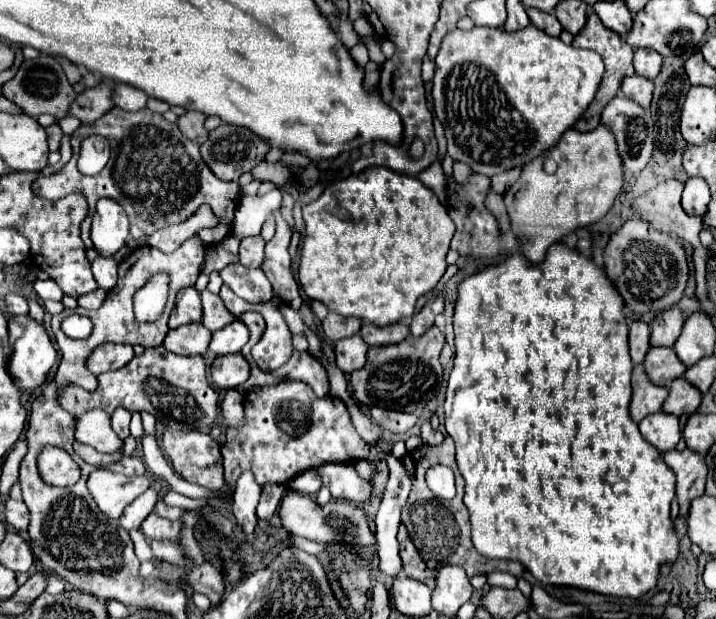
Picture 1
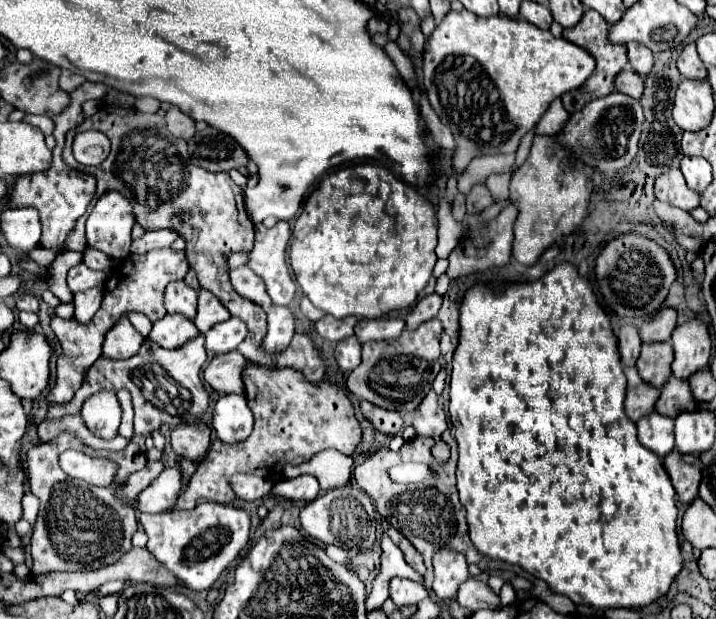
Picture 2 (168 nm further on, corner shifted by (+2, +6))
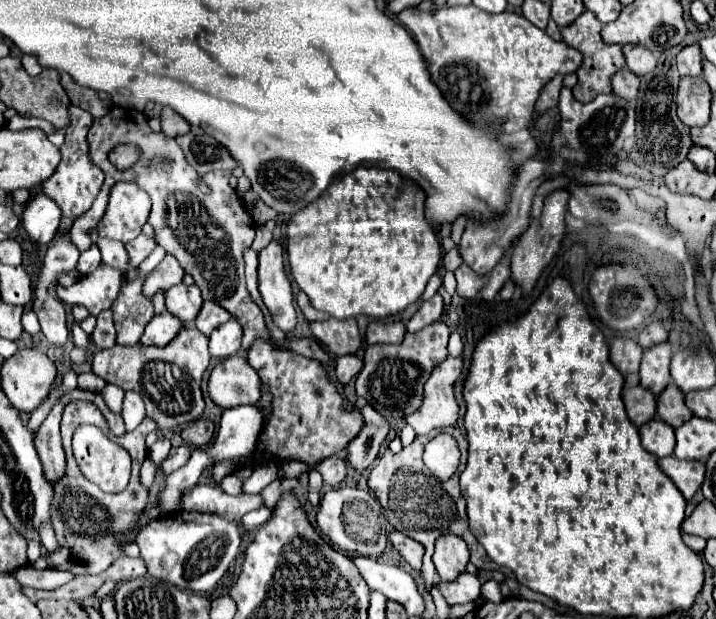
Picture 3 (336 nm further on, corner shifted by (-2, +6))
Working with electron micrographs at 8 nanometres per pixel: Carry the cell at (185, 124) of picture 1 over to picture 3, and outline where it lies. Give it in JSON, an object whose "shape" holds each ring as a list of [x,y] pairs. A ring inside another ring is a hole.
{"shape":[[[165,107],[161,113],[161,129],[167,137],[179,137],[179,135],[189,133],[189,123],[179,113]]]}

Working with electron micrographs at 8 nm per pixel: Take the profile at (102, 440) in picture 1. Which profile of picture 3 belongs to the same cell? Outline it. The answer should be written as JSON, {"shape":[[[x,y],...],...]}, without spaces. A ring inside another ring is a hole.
{"shape":[[[105,385],[103,391],[101,391],[103,401],[107,403],[109,411],[115,413],[115,415],[121,415],[121,409],[123,409],[123,395],[125,395],[125,391],[123,391],[121,387],[117,387],[117,385]]]}

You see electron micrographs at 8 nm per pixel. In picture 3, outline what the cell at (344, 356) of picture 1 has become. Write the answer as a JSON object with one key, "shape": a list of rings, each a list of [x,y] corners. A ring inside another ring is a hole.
{"shape":[[[345,355],[345,357],[337,357],[337,367],[335,367],[335,375],[337,379],[345,385],[349,383],[359,371],[361,371],[363,361],[357,355]]]}

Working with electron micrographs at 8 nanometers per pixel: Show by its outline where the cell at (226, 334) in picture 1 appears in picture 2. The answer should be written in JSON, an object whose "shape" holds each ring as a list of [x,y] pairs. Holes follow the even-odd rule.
{"shape":[[[231,317],[223,323],[213,325],[205,333],[205,347],[213,355],[229,353],[239,347],[239,343],[245,339],[245,335],[247,335],[247,325],[241,319]]]}

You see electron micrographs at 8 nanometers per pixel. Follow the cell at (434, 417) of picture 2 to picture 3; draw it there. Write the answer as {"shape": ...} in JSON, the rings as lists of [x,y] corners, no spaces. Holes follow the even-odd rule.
{"shape":[[[447,357],[437,369],[433,369],[429,381],[425,383],[425,395],[421,407],[405,417],[407,425],[415,429],[417,435],[429,435],[433,429],[453,427],[457,423],[459,405],[453,397],[453,381],[461,373],[461,357]]]}

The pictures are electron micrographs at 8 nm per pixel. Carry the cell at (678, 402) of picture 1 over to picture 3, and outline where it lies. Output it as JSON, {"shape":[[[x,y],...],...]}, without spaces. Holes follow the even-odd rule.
{"shape":[[[669,383],[665,391],[657,397],[657,415],[671,427],[679,427],[689,421],[689,417],[693,417],[691,409],[685,405],[683,391],[677,389],[675,383]]]}

